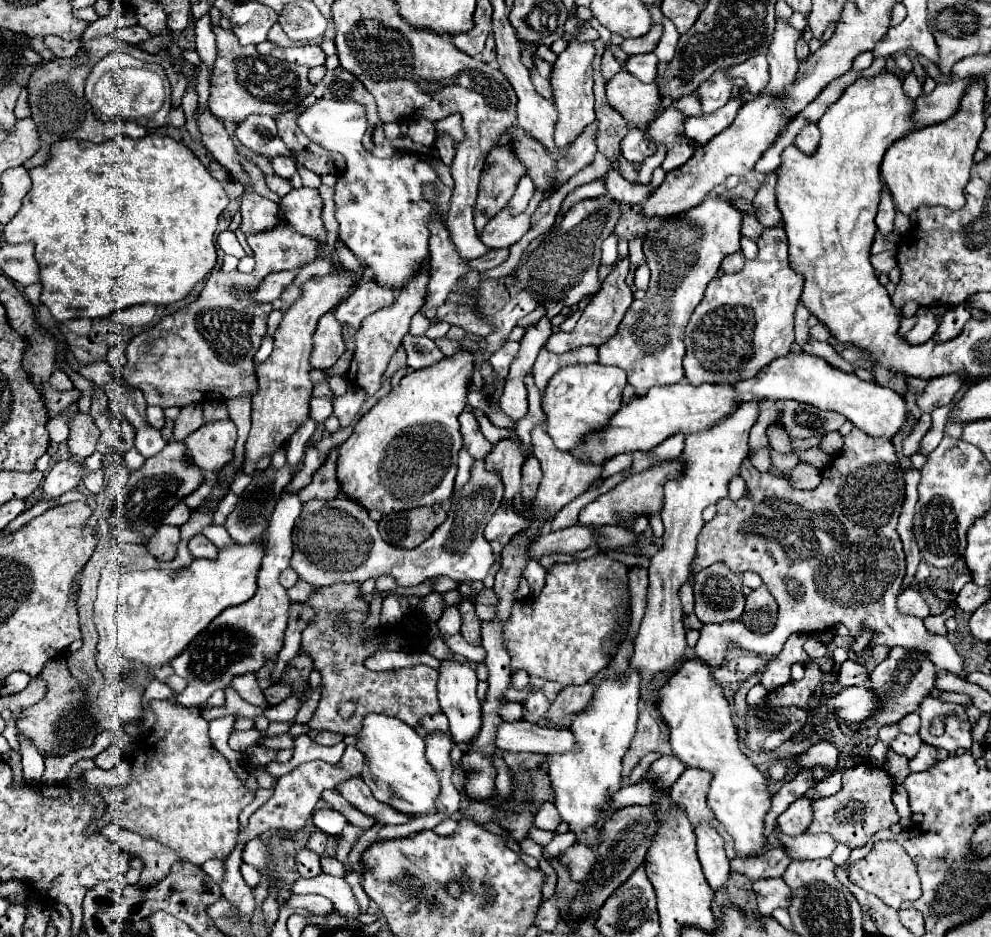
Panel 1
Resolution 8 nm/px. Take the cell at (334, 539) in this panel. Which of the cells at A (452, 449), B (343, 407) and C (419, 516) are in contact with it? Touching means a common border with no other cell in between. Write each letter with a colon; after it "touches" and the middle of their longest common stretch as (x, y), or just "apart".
A: touches (357, 502)
B: apart
C: touches (415, 546)

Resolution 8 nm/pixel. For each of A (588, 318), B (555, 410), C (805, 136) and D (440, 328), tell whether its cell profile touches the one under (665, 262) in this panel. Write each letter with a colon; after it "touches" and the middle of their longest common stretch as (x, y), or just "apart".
A: touches (618, 325)
B: touches (615, 366)
C: apart
D: apart

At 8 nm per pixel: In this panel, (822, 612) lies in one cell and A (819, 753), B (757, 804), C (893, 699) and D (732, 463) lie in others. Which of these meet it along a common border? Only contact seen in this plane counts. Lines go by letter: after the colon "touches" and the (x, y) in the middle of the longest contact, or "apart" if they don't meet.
A: apart
B: touches (704, 662)
C: touches (918, 651)
D: touches (694, 551)

